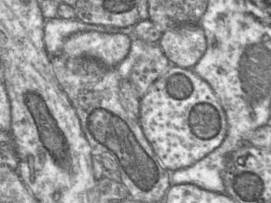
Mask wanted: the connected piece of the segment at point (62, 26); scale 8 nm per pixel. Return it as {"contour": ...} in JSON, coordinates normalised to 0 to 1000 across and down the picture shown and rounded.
{"contour":[[[218,79],[166,99],[162,217],[185,276],[229,261],[240,197],[273,163],[310,153],[362,153],[391,163],[454,163],[476,177],[461,133],[321,118],[284,89],[240,94]]]}

